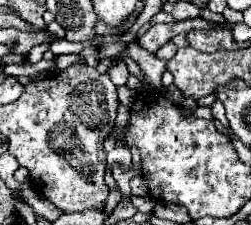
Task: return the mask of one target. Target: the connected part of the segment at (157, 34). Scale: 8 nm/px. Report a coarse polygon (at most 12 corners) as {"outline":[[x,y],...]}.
{"outline":[[202,18],[156,24],[138,44],[156,52],[176,34],[204,30],[210,24]]}

